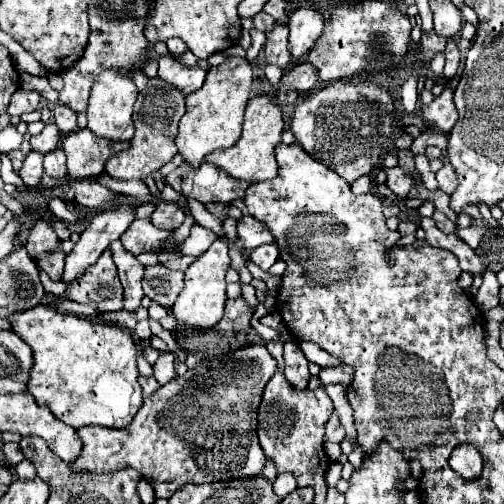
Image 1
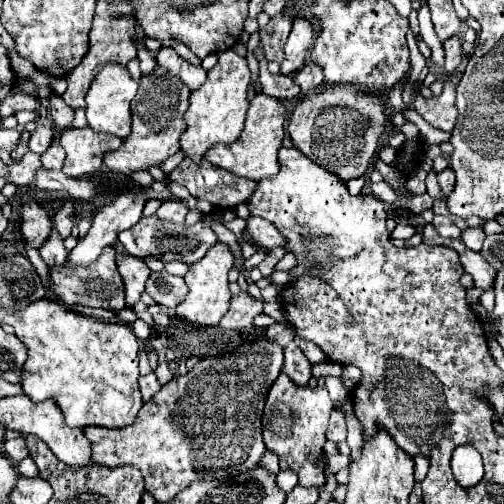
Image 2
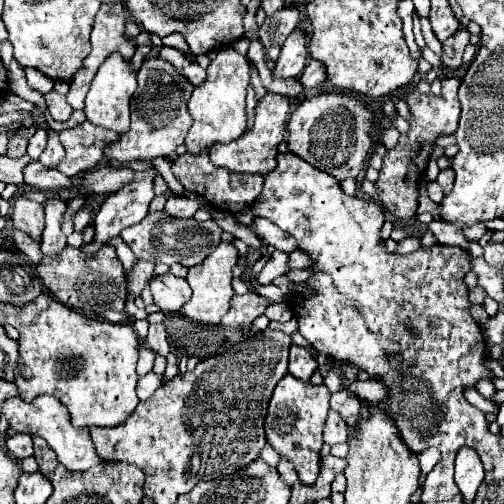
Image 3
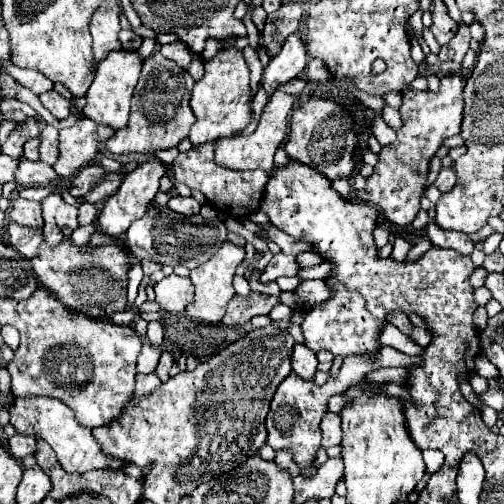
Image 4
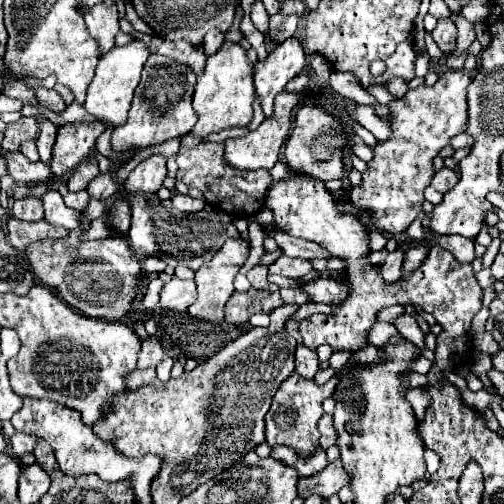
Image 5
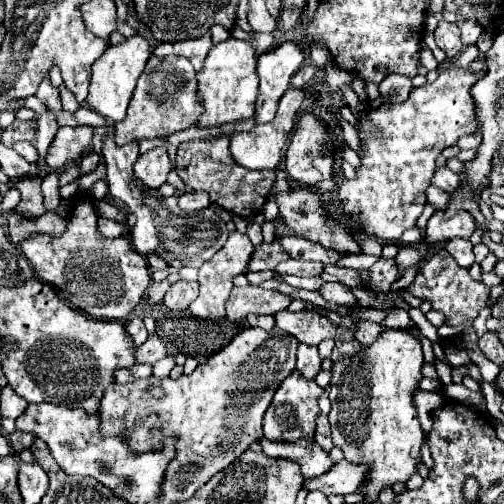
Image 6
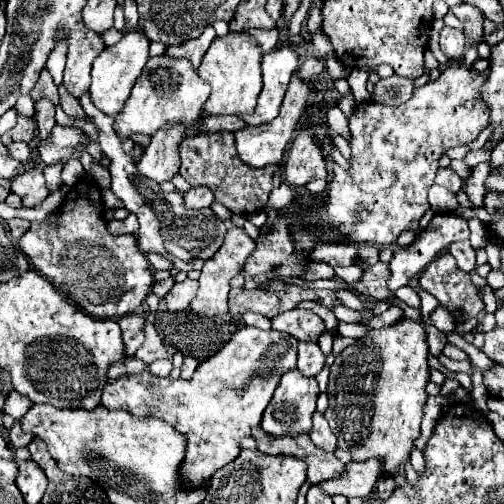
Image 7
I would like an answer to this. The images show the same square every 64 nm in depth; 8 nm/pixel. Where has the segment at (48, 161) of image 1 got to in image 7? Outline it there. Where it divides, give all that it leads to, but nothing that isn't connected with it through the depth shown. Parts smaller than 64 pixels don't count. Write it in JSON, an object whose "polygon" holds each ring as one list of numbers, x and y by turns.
{"polygon":[[40,98,36,102,36,114,34,120,38,122,38,130,40,130,40,138,48,138,48,134,52,132,56,120,54,120,54,104,48,98]]}

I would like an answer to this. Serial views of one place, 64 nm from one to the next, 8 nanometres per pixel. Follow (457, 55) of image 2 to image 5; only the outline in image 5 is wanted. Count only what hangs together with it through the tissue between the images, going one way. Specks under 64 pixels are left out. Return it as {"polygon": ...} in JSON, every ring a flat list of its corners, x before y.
{"polygon":[[458,16,456,18,456,26,458,26,458,40,456,40,458,48,454,52,450,52,450,54,444,54,444,58,448,58,448,56,462,56,468,50,468,46,476,40,476,32,474,32,474,24,472,22,468,22,466,18]]}

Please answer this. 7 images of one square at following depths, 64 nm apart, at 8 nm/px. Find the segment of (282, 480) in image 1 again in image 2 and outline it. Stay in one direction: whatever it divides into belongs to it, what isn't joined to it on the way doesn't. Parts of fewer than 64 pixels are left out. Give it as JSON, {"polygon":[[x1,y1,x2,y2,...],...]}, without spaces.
{"polygon":[[280,470,276,484,278,484,280,490,290,492,296,486,296,472,292,472,292,470]]}

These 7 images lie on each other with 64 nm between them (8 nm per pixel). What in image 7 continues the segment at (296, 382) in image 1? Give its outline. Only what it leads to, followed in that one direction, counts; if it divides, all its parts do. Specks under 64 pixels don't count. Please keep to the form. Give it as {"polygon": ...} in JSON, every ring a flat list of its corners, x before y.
{"polygon":[[300,342,298,346,298,370,304,376,316,376,326,364,326,356,322,354,318,344]]}

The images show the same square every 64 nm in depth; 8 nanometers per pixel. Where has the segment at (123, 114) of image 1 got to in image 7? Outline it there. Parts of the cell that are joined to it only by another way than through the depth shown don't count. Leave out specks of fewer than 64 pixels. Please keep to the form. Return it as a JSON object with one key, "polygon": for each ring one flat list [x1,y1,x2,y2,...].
{"polygon":[[136,30,124,32,122,40,114,46,104,48,92,66,92,84,90,84,90,98,98,110,110,116,118,116,126,98,130,96,130,90,136,82,136,78,142,74,142,68,148,60,148,46,150,40]]}

